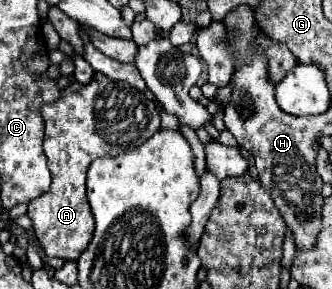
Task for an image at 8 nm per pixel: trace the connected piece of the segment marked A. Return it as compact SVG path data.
M95 73L89 85L71 83L63 89L59 101L43 105L45 119L45 155L51 171L51 189L29 203L27 215L33 221L35 237L47 257L61 257L65 261L79 259L93 237L93 213L86 195L86 175L89 165L97 157L115 157L139 147L147 141L161 123L159 111L139 89L111 81L109 77Z

